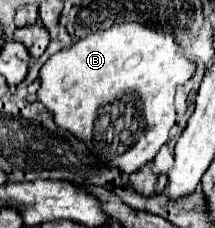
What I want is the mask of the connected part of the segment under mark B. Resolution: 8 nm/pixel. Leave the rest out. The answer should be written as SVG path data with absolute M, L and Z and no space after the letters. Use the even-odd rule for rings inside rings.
M123 22L89 34L53 54L39 72L41 88L37 96L43 106L53 112L59 126L75 132L87 146L95 146L95 152L103 152L111 166L117 166L121 174L129 176L153 160L159 148L169 140L169 132L175 126L177 86L185 84L193 74L195 64L179 54L173 34L139 22Z

